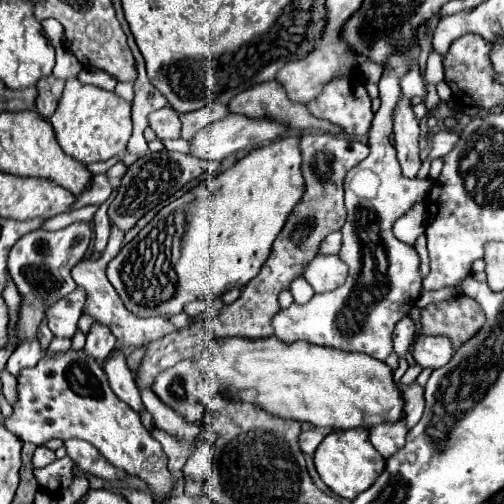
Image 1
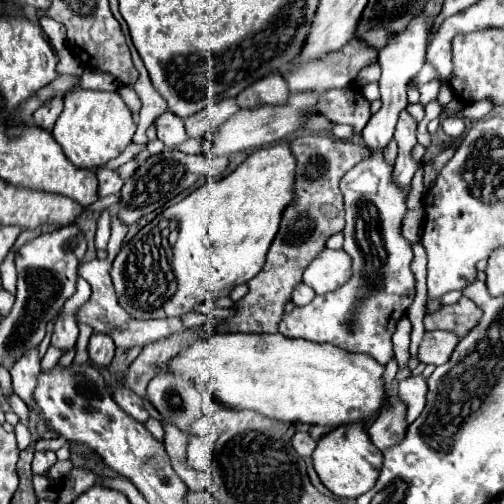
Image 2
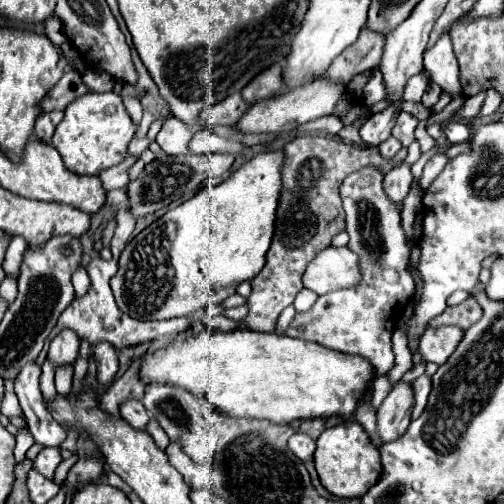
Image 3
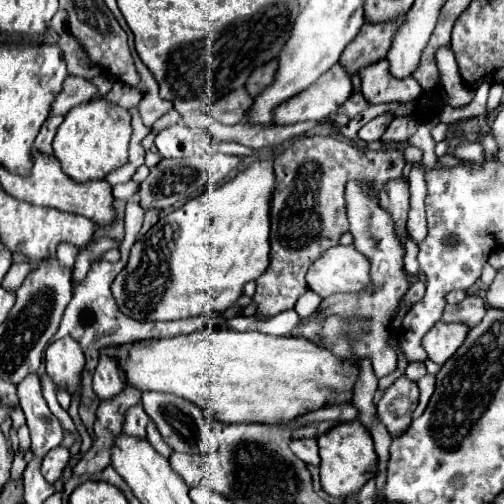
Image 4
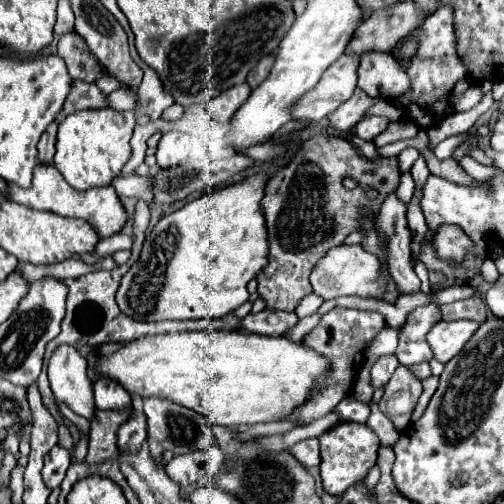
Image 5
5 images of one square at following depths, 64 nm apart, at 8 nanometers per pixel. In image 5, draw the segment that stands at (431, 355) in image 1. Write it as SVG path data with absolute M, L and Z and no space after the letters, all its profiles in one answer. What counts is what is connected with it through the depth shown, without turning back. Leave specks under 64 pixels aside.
M440 320L428 334L428 344L434 350L434 358L440 362L452 360L456 354L462 352L464 344L474 336L476 328L480 328L480 324L472 320Z

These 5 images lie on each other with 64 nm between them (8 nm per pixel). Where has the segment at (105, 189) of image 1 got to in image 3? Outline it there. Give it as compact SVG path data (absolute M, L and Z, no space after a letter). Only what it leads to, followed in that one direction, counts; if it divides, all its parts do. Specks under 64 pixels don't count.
M128 156L124 162L116 164L114 168L108 168L104 172L100 172L100 180L104 184L106 190L114 190L114 188L124 188L130 180L128 180L128 170L138 162L138 156Z

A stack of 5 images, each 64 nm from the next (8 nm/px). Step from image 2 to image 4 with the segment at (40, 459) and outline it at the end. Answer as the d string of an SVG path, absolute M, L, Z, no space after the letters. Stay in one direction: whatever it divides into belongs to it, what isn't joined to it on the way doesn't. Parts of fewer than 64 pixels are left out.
M56 446L44 456L40 470L42 470L42 476L48 480L48 484L54 484L56 480L62 478L62 472L68 460L70 460L70 450L64 446Z

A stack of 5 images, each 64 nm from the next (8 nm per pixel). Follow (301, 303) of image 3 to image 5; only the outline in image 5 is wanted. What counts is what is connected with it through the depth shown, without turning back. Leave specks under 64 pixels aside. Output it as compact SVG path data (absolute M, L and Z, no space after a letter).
M308 294L308 296L304 296L304 298L302 298L302 304L296 308L298 318L306 318L306 316L316 314L318 308L322 306L322 302L324 302L324 300L320 300L320 296L316 296L316 294Z

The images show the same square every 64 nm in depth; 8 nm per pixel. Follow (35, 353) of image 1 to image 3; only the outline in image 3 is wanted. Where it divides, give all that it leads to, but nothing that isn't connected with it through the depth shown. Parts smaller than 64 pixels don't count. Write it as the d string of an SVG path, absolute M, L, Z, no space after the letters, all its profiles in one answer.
M26 364L18 374L18 378L14 380L14 392L24 410L34 444L40 444L44 448L58 446L66 440L66 432L64 428L60 428L60 424L56 424L56 420L52 420L52 414L48 412L42 400L38 380L40 380L40 368L36 364Z

